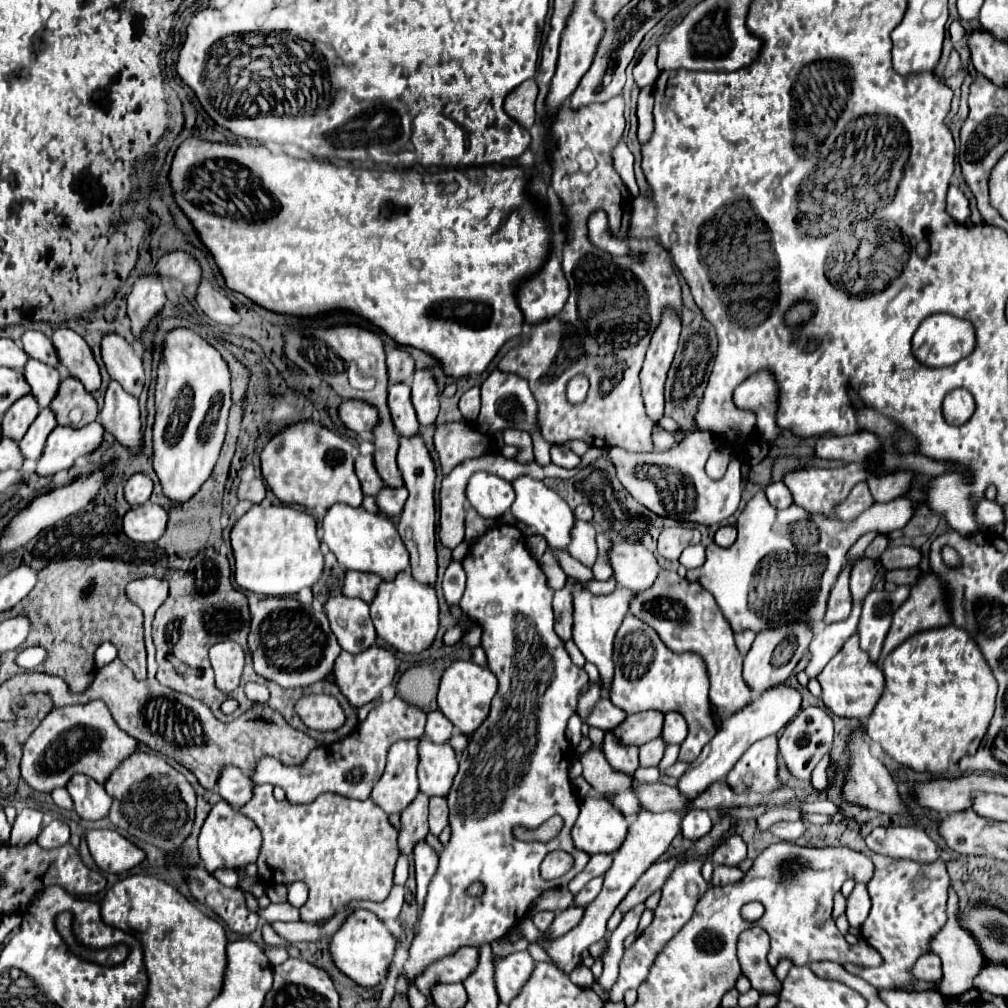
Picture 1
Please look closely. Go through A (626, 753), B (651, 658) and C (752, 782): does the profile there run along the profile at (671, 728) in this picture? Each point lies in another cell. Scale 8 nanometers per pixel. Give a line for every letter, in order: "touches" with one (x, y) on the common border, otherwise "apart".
A: apart
B: touches (684, 720)
C: apart

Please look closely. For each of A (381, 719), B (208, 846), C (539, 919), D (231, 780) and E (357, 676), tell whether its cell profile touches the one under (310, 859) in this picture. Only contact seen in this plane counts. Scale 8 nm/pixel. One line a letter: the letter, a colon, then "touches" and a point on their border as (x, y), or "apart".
A: touches (324, 793)
B: touches (257, 827)
C: apart
D: touches (250, 799)
E: apart

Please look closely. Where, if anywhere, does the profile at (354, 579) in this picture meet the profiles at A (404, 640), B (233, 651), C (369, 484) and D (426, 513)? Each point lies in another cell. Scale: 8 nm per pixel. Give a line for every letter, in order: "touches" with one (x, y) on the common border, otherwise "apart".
A: touches (375, 592)
B: apart
C: apart
D: apart

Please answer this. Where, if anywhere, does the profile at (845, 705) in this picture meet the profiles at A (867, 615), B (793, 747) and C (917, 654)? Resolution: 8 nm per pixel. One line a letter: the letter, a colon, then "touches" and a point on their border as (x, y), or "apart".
A: touches (865, 650)
B: touches (826, 709)
C: touches (882, 691)

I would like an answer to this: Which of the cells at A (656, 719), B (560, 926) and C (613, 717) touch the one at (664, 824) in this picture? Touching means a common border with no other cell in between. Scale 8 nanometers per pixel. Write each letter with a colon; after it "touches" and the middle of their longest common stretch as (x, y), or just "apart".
A: apart
B: touches (570, 929)
C: apart

